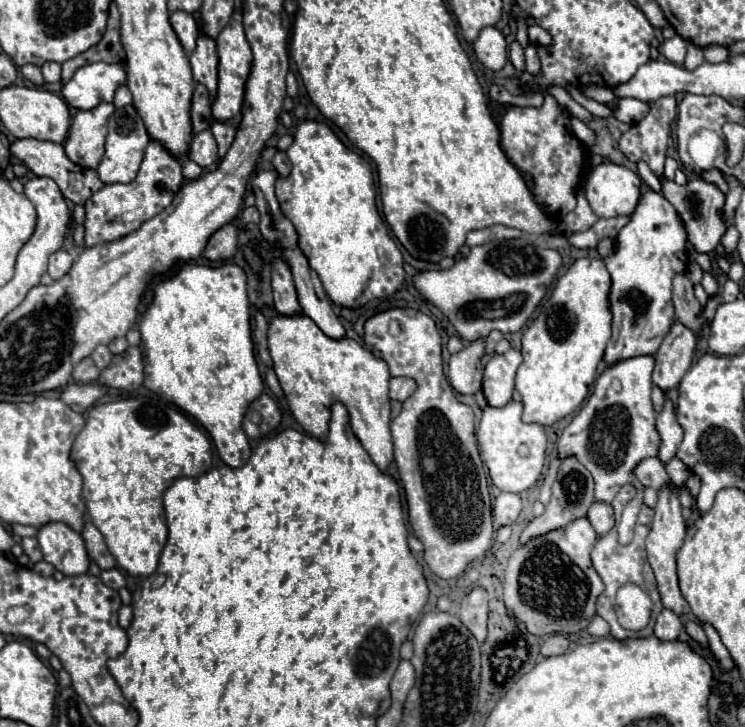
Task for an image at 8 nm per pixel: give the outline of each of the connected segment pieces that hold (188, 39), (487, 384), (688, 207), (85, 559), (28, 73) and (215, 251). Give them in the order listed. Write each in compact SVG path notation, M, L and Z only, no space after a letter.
M176 11L170 15L170 23L172 23L172 29L176 31L184 51L192 53L196 47L196 39L198 39L198 25L196 25L194 17L190 13Z
M516 349L490 357L482 377L482 391L490 407L504 407L512 399L514 375L520 363L522 355Z
M692 179L682 187L676 185L674 181L664 181L664 193L662 195L674 205L674 209L682 217L684 227L688 231L688 239L694 245L694 249L700 251L700 253L716 251L716 247L720 245L720 239L722 239L722 235L726 231L726 225L722 223L722 217L724 217L724 213L722 213L724 193L718 187L706 183L704 179Z
M48 523L38 529L38 543L44 561L52 563L64 575L82 575L88 571L90 557L80 533L64 523Z
M32 63L24 65L24 67L22 67L22 75L24 75L28 81L32 81L34 85L38 85L38 87L44 83L42 73L40 73L40 67L38 67L38 65L32 65Z
M228 223L224 225L220 231L216 231L206 245L204 257L208 261L224 261L224 259L232 259L236 253L236 239L238 239L238 229Z

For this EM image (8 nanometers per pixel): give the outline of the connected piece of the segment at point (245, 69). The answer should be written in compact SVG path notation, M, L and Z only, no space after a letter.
M236 11L230 17L230 23L220 31L220 35L216 37L216 43L218 43L220 65L218 65L218 89L216 89L216 97L212 101L212 117L214 117L214 121L228 121L228 119L234 119L242 111L244 87L246 87L246 79L250 75L250 65L252 65L252 49L244 35L242 13Z

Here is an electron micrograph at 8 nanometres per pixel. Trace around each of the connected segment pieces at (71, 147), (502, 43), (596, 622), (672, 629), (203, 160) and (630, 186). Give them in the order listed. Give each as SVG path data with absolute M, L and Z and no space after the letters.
M100 103L100 107L76 113L64 143L66 155L74 163L82 167L98 167L104 155L108 117L114 113L114 109L116 107L112 103Z
M484 27L474 41L474 53L484 67L500 71L508 59L508 45L504 35L496 27Z
M596 615L588 625L588 633L594 635L594 637L608 637L610 635L610 625L600 615Z
M664 609L658 619L656 619L656 625L654 625L654 635L660 639L660 641L674 641L678 637L682 629L682 621L676 613L672 613L670 609Z
M210 129L194 135L188 157L196 161L200 167L212 167L218 161L218 147Z
M600 163L586 179L584 191L598 217L632 215L640 197L642 179L616 163Z

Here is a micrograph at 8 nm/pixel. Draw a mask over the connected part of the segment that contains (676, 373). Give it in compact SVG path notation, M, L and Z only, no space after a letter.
M676 321L654 355L656 367L652 373L652 383L660 387L664 393L676 389L680 379L692 365L694 347L696 335Z

